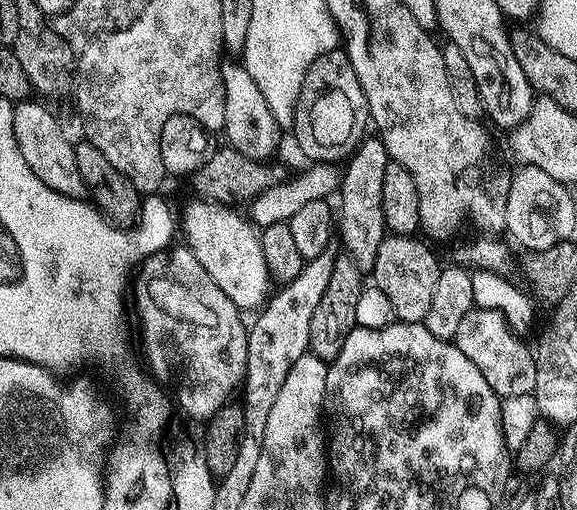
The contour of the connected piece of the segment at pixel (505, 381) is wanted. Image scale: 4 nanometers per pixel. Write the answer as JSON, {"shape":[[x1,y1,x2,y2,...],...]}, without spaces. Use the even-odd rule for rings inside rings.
{"shape":[[474,308,463,316,459,324,459,332,455,332,452,341,483,372,483,380,491,384,491,388,500,399,507,396,523,396,532,394,535,388,535,372,537,371,537,360,532,349,529,350,510,329,503,316,490,310,478,310]]}

